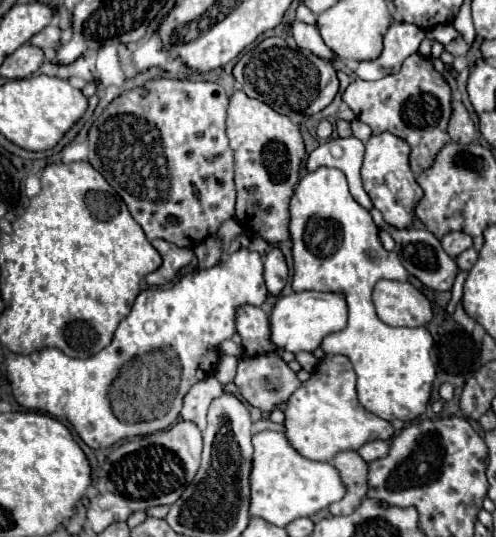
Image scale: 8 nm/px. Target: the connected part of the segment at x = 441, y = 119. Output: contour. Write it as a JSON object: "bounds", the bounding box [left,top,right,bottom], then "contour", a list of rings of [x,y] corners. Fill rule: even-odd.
{"bounds":[343,54,451,176],"contour":[[[411,54],[399,72],[381,80],[367,82],[355,78],[345,90],[343,100],[361,122],[371,126],[373,134],[391,132],[411,146],[409,164],[415,176],[429,168],[435,160],[435,154],[451,140],[447,134],[447,122],[451,116],[451,90],[445,78],[435,72],[431,62],[421,58],[421,54]]]}

